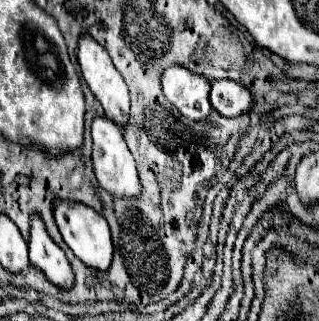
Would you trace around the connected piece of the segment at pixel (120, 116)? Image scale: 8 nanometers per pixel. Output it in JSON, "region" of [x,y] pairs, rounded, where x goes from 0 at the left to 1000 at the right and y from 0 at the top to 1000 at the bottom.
{"region":[[[251,115],[245,190],[276,271],[326,333],[326,358],[370,396],[401,389],[401,277],[345,171],[288,115]]]}

